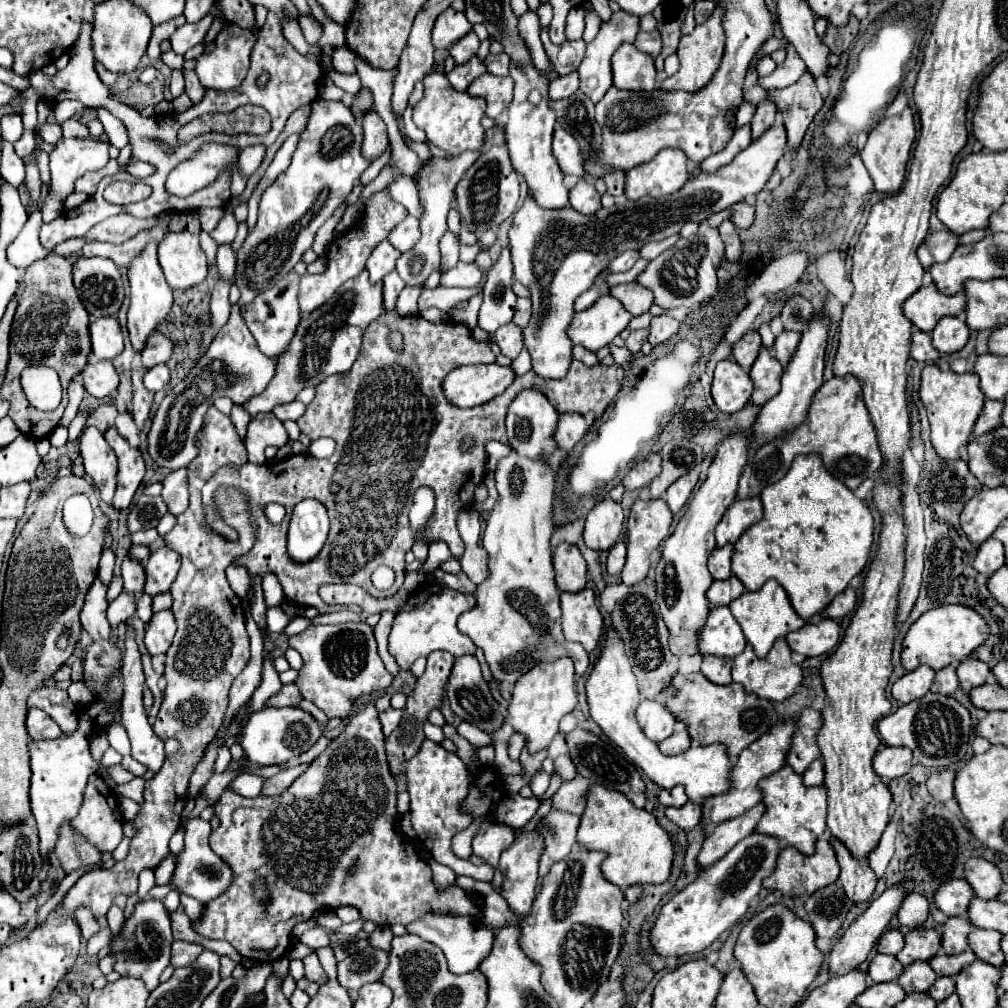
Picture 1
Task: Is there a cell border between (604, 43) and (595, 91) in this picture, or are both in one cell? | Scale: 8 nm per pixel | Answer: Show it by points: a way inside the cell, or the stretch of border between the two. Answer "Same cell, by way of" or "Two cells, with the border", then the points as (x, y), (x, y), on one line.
Same cell, by way of (600, 89)

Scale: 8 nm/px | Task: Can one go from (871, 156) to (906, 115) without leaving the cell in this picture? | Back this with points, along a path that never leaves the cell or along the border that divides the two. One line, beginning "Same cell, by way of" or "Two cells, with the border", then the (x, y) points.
Same cell, by way of (876, 145), (895, 133)

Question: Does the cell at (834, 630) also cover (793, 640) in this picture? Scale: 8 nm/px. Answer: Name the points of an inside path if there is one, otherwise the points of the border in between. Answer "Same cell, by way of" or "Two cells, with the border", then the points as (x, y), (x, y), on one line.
Same cell, by way of (834, 639)

